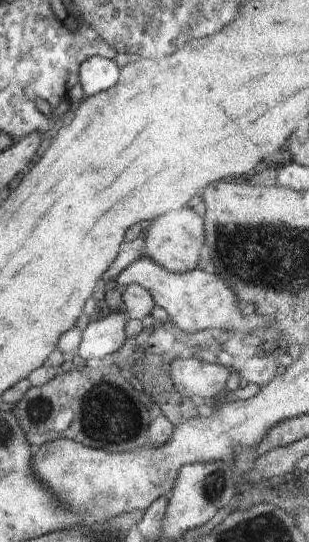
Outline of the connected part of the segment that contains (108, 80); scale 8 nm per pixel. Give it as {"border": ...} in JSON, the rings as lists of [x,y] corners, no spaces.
{"border":[[[93,56],[81,63],[79,73],[84,95],[91,97],[115,87],[120,76],[120,67],[113,60]]]}

